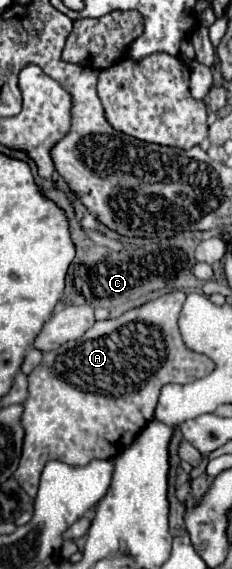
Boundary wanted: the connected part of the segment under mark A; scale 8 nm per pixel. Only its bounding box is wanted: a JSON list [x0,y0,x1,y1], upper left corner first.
[16,292,214,498]

